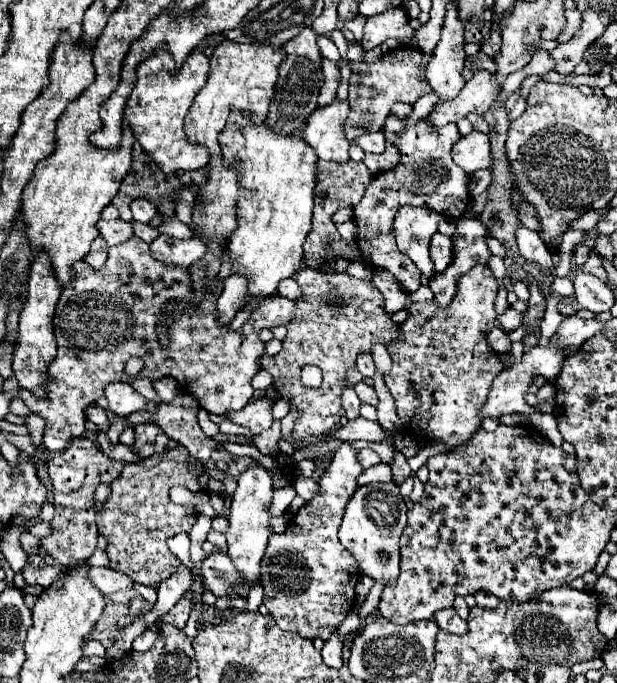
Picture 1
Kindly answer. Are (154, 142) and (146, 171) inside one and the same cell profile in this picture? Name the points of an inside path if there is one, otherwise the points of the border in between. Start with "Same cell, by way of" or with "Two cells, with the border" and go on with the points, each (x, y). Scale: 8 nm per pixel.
Two cells, with the border (136, 140), (143, 148), (143, 151), (149, 155), (151, 161), (156, 163), (156, 166), (159, 166), (162, 174), (169, 176), (179, 171), (188, 171)

